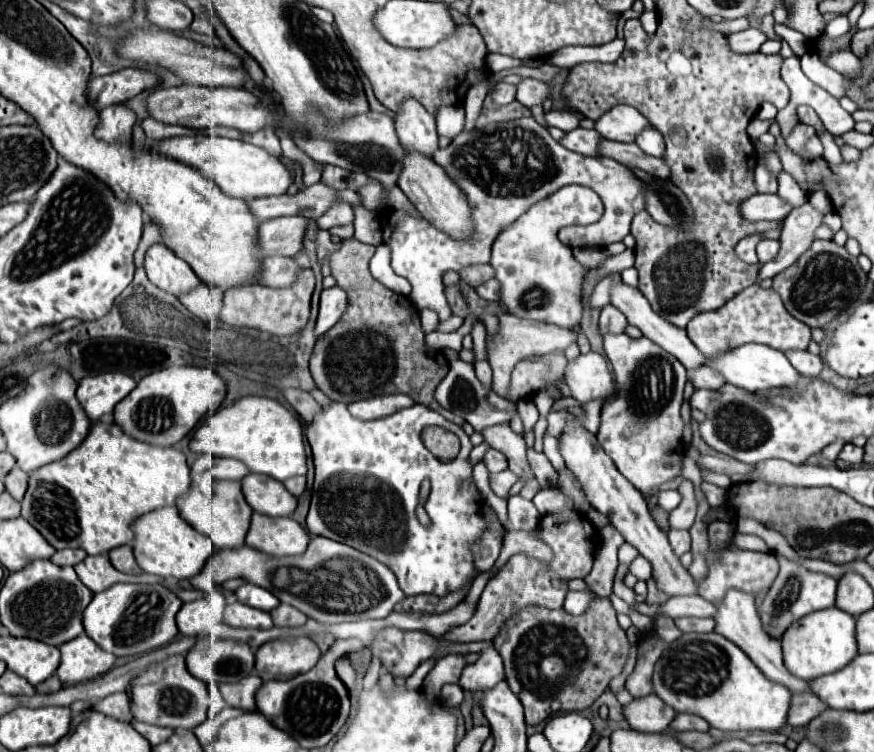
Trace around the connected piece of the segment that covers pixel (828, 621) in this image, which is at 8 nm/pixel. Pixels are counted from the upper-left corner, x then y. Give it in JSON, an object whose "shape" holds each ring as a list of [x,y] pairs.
{"shape":[[[838,608],[810,612],[804,618],[790,624],[788,630],[782,634],[782,650],[784,650],[784,662],[788,672],[792,672],[794,676],[806,682],[824,674],[838,672],[858,654],[856,620],[854,616]]]}

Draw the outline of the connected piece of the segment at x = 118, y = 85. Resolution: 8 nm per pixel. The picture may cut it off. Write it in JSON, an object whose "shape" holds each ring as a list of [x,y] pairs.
{"shape":[[[124,68],[110,76],[92,78],[90,86],[88,86],[88,94],[92,98],[92,104],[98,110],[102,110],[110,104],[126,102],[126,100],[134,98],[136,94],[150,90],[154,86],[158,86],[158,76],[152,74],[150,70]]]}

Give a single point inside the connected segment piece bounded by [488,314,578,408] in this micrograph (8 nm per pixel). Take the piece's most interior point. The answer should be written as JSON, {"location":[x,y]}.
{"location":[517,337]}

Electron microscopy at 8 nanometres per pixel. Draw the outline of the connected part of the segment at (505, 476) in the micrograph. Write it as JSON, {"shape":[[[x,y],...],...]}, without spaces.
{"shape":[[[504,470],[504,472],[498,472],[498,474],[490,474],[490,488],[500,498],[506,498],[506,494],[514,486],[514,482],[516,482],[516,476],[510,470]]]}

